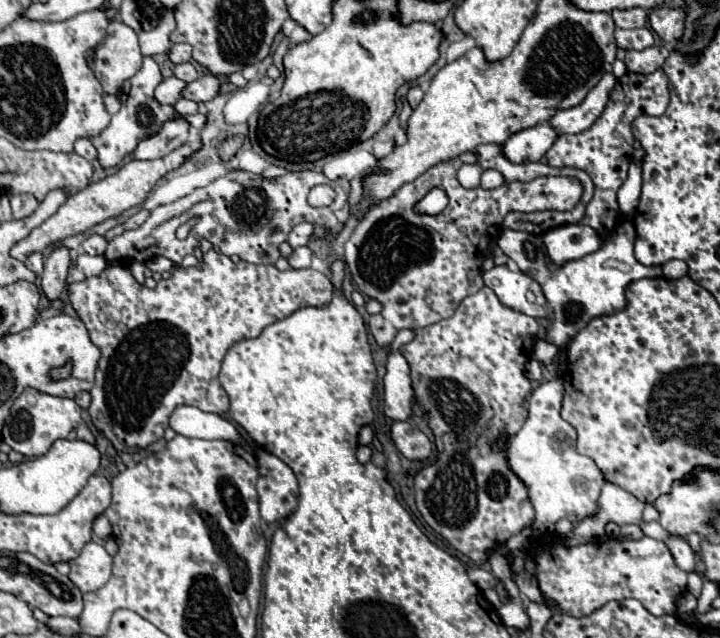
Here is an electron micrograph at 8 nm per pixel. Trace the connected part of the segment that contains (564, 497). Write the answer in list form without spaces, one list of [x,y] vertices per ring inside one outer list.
[[[561,379],[541,383],[529,397],[529,419],[525,421],[521,431],[511,439],[507,449],[509,465],[529,487],[529,499],[537,513],[533,521],[533,537],[555,531],[555,523],[559,519],[569,519],[575,523],[595,515],[599,509],[597,499],[601,493],[601,485],[605,483],[605,477],[595,465],[595,461],[577,453],[577,433],[559,415],[561,399]]]

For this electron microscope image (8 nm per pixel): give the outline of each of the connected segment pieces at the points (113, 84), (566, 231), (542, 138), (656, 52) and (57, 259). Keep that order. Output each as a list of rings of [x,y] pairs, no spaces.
[[[113,19],[105,39],[97,45],[97,61],[93,63],[93,73],[105,93],[117,95],[121,85],[139,71],[141,61],[143,55],[139,51],[137,33],[123,21]]]
[[[561,225],[557,231],[543,233],[542,241],[555,265],[581,259],[601,247],[599,235],[589,225]]]
[[[541,123],[517,131],[501,145],[501,149],[511,163],[539,161],[549,151],[555,139],[557,139],[557,131],[549,123]]]
[[[653,45],[643,51],[627,51],[625,65],[633,73],[653,73],[653,69],[661,67],[669,57],[669,49],[663,45]]]
[[[65,247],[53,249],[53,253],[45,261],[45,269],[41,273],[41,289],[49,301],[59,299],[61,291],[65,289],[67,269],[71,265],[69,251]]]

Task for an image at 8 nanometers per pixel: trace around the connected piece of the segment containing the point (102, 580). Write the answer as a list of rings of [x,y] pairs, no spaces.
[[[91,541],[83,547],[79,557],[69,561],[69,565],[71,565],[69,579],[83,593],[87,593],[87,591],[97,591],[99,587],[103,587],[109,581],[113,559],[105,551],[103,545]]]

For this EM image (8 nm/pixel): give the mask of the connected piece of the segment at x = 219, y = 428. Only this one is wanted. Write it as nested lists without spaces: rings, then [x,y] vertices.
[[[177,407],[171,413],[169,421],[171,429],[175,429],[179,435],[185,437],[197,437],[197,439],[225,439],[225,441],[235,441],[235,443],[247,443],[237,427],[227,421],[225,417],[217,413],[205,413],[197,407]]]

